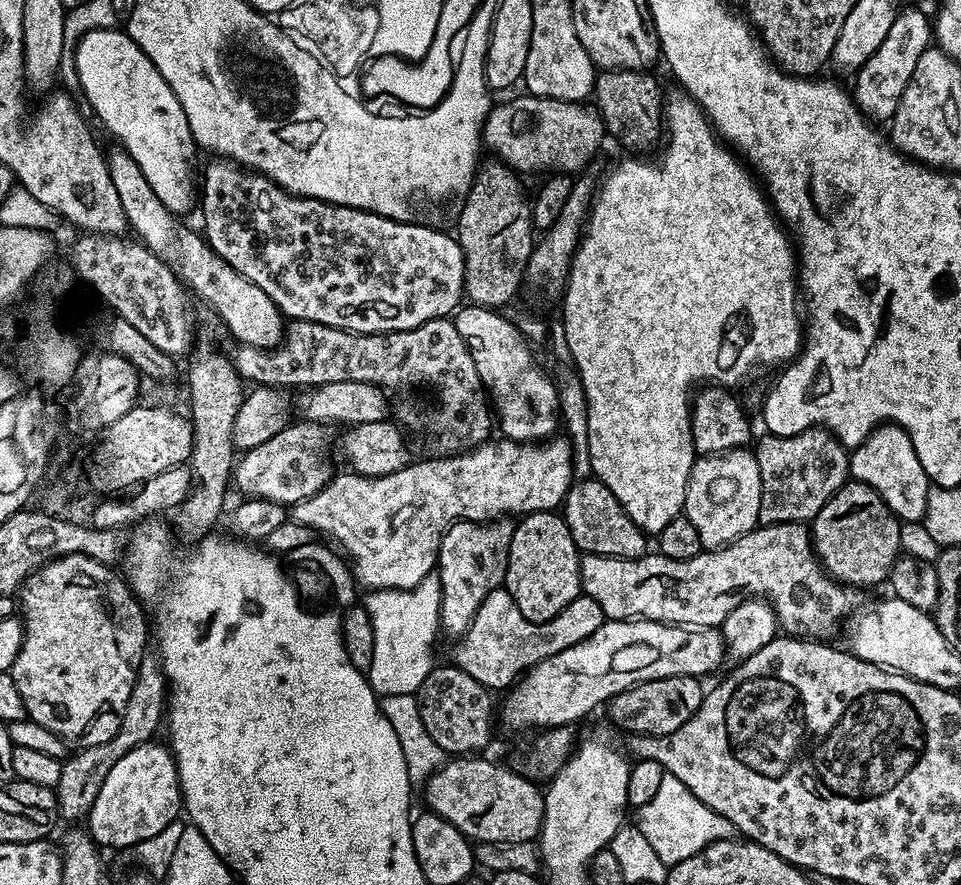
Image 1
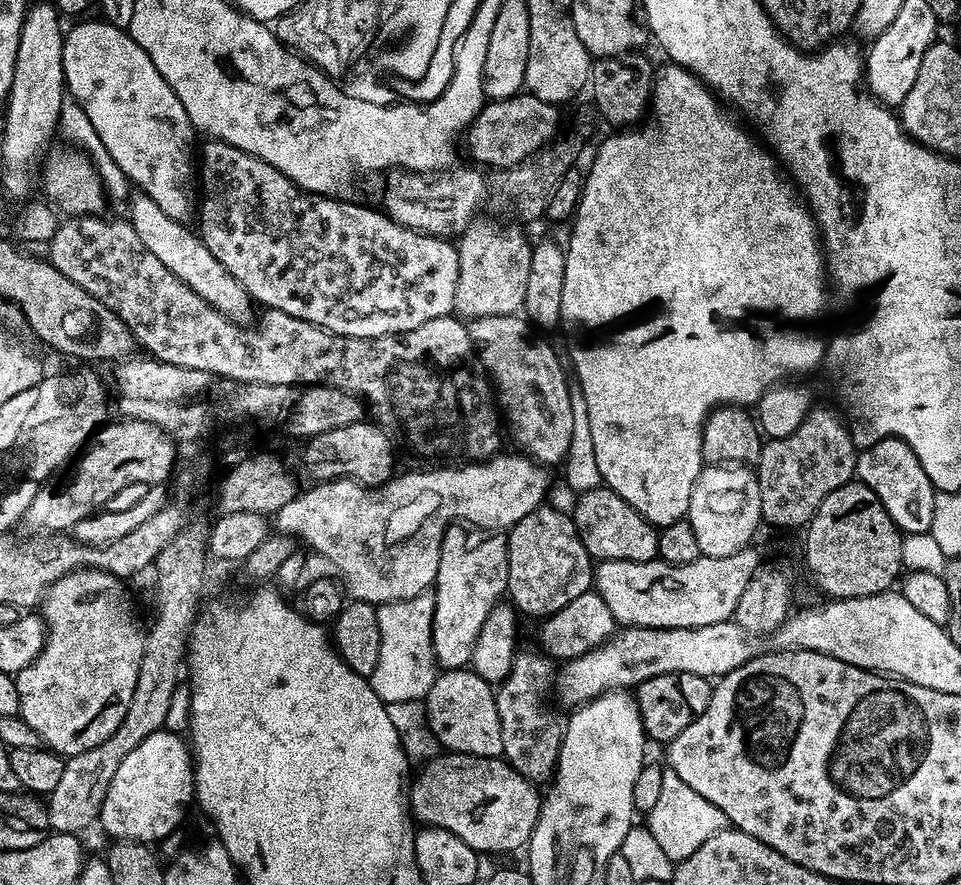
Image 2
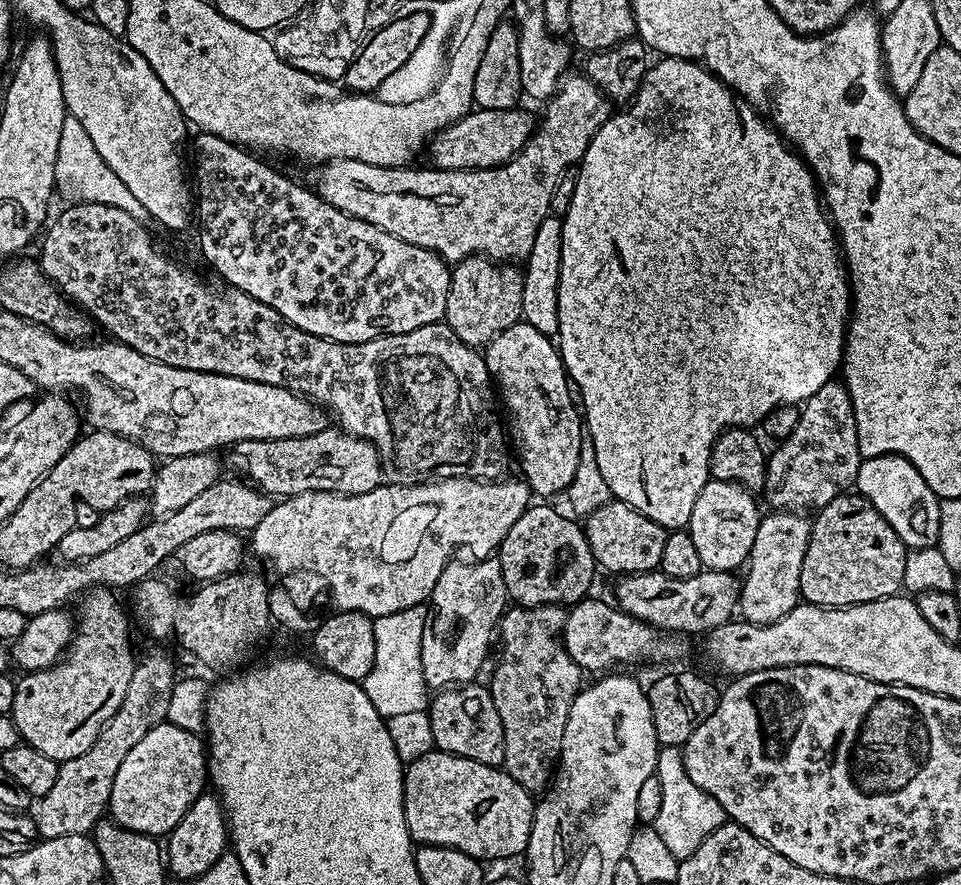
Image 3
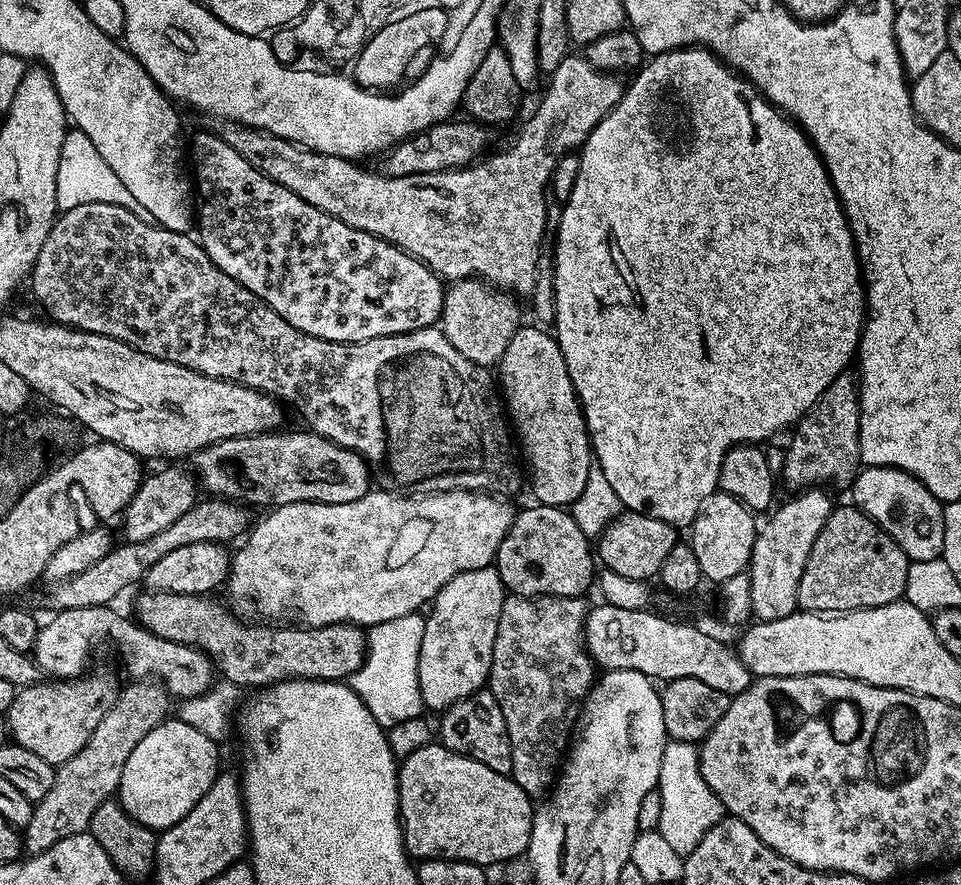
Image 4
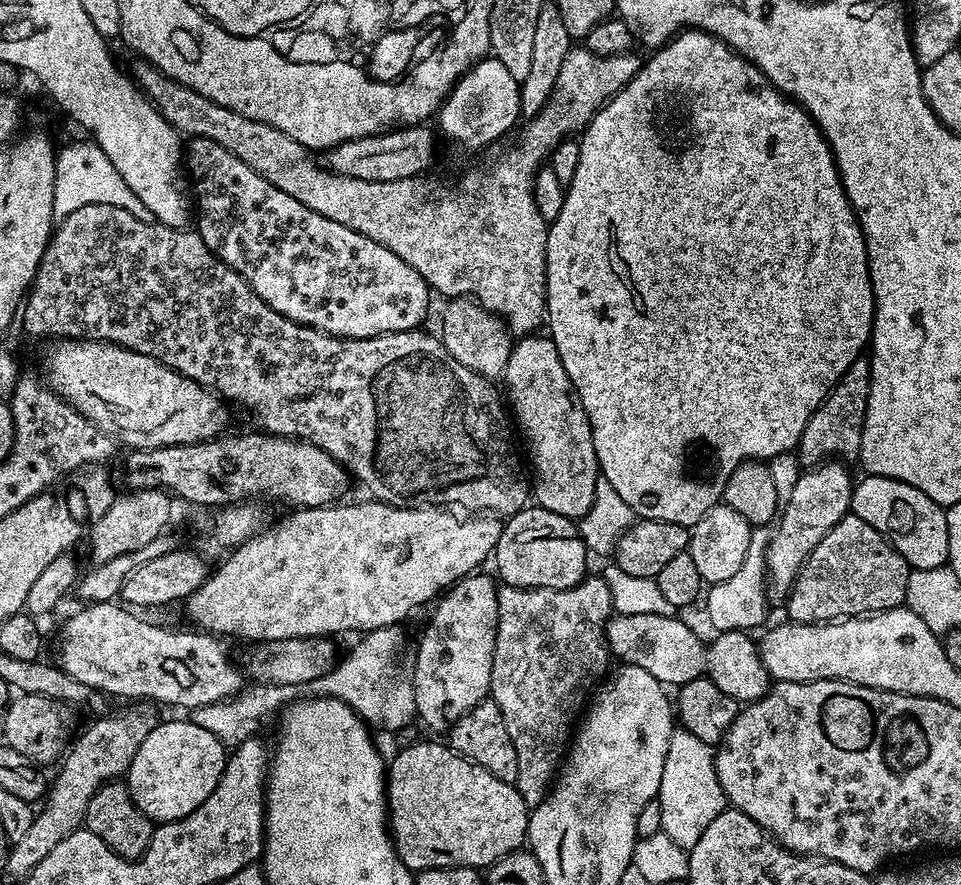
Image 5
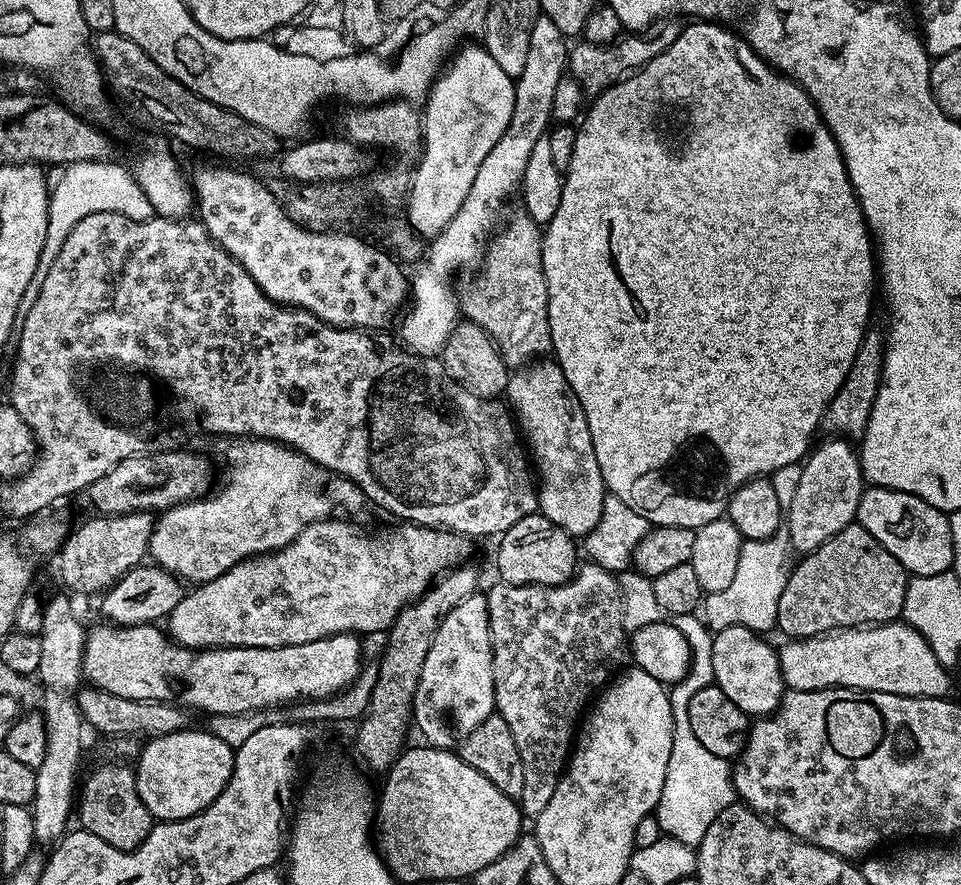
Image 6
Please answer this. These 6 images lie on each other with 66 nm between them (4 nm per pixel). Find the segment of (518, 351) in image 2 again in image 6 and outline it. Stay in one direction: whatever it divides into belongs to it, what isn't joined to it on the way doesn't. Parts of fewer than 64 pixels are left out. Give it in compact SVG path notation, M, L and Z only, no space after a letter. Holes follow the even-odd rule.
M537 358L509 375L506 400L514 413L519 435L534 461L535 471L539 473L539 515L562 526L573 538L585 537L602 518L606 489L578 394L574 394L570 382L566 382L566 374L562 374L555 359Z

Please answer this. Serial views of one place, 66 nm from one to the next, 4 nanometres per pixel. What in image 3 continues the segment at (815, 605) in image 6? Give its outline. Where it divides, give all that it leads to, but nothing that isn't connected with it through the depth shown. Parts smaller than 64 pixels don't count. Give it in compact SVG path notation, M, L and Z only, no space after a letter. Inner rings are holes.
M841 494L819 509L812 520L812 533L802 562L800 594L803 603L823 608L849 608L895 596L904 588L905 548L898 534L859 494Z

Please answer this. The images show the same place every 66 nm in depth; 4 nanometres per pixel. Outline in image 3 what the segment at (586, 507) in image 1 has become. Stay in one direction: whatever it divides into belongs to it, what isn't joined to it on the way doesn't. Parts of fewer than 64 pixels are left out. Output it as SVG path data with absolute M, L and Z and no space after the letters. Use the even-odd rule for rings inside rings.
M612 498L588 514L582 527L592 556L603 571L605 568L608 572L616 572L615 574L631 574L659 569L669 529L658 526L658 522L634 510L634 506Z

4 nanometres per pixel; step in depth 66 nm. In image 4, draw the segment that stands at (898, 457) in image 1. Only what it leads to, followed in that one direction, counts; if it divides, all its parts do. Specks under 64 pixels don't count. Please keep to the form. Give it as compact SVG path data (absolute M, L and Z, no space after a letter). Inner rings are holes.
M864 466L850 485L851 503L860 508L908 555L909 561L938 559L944 551L945 505L918 478L890 466Z

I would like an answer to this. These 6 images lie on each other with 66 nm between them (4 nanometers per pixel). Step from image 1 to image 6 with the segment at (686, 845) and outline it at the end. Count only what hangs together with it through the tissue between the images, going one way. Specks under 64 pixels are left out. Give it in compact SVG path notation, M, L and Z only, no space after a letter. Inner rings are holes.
M695 613L679 617L680 633L686 638L691 648L692 664L687 675L669 691L672 712L672 749L670 762L666 770L666 782L662 786L660 801L656 803L654 815L657 818L661 833L678 838L678 842L686 842L699 846L702 838L706 838L706 830L710 830L710 822L726 810L736 799L736 788L732 784L732 768L729 761L718 754L710 754L698 738L694 738L694 730L690 730L690 699L707 685L713 678L713 633L701 617Z

